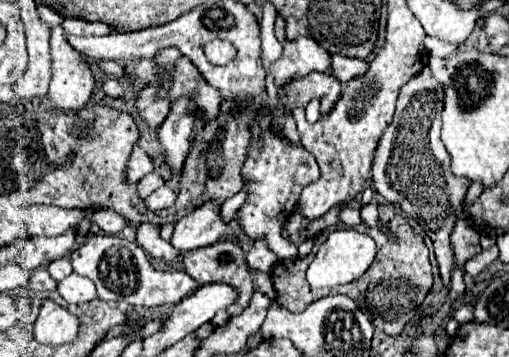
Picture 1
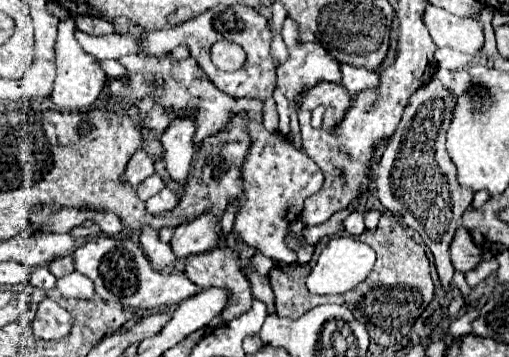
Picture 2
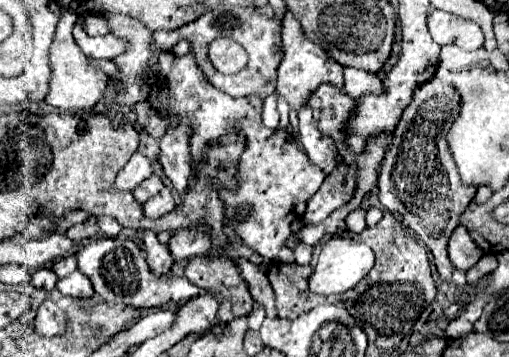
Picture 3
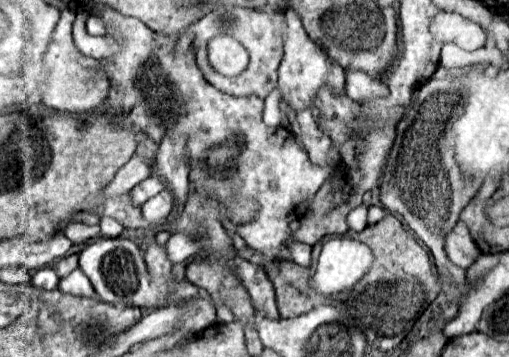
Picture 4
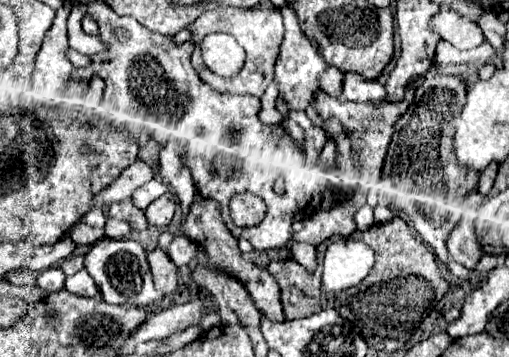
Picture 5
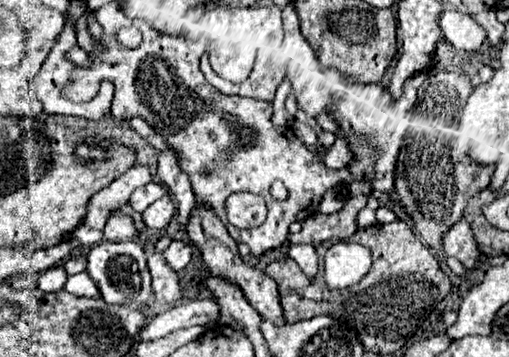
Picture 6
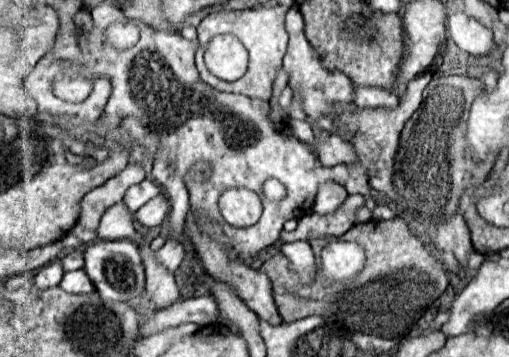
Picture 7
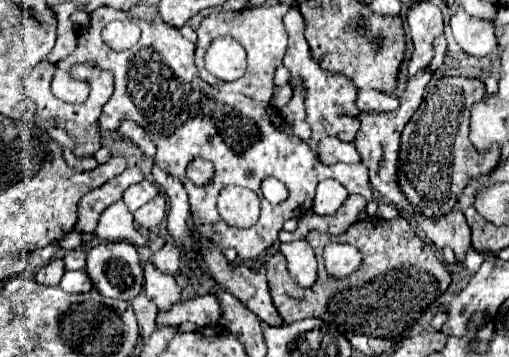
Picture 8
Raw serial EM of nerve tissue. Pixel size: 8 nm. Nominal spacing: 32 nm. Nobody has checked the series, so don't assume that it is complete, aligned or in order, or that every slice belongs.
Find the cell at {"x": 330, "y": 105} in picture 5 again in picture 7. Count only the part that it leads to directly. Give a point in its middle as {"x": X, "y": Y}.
{"x": 377, "y": 131}

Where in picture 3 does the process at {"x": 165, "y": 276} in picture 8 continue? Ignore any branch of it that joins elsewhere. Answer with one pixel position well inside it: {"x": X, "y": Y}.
{"x": 159, "y": 258}

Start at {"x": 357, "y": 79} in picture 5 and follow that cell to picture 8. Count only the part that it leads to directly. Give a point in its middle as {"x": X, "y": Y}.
{"x": 369, "y": 100}

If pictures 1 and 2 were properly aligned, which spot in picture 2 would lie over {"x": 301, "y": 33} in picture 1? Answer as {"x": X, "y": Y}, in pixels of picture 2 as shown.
{"x": 310, "y": 40}

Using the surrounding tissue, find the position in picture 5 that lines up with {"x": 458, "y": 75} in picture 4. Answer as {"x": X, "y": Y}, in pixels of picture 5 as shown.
{"x": 453, "y": 74}

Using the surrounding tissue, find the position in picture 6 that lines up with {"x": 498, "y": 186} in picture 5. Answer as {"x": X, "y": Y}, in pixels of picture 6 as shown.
{"x": 508, "y": 189}

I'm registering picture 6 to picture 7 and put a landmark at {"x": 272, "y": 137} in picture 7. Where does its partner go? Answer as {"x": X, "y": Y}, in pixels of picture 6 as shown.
{"x": 277, "y": 139}

